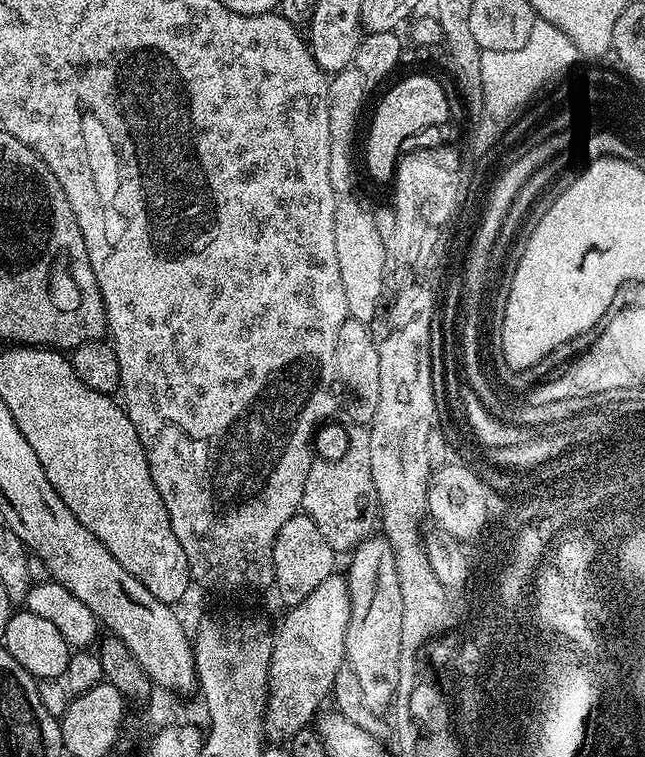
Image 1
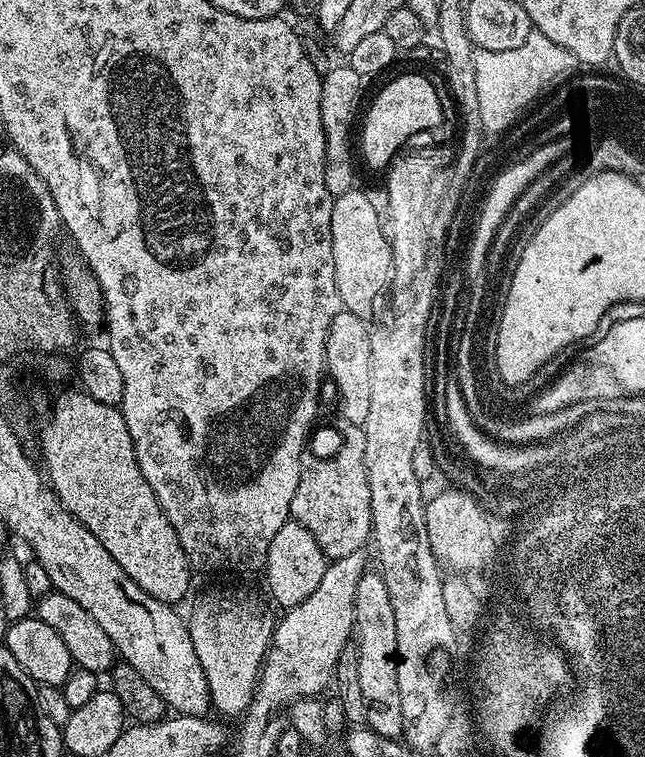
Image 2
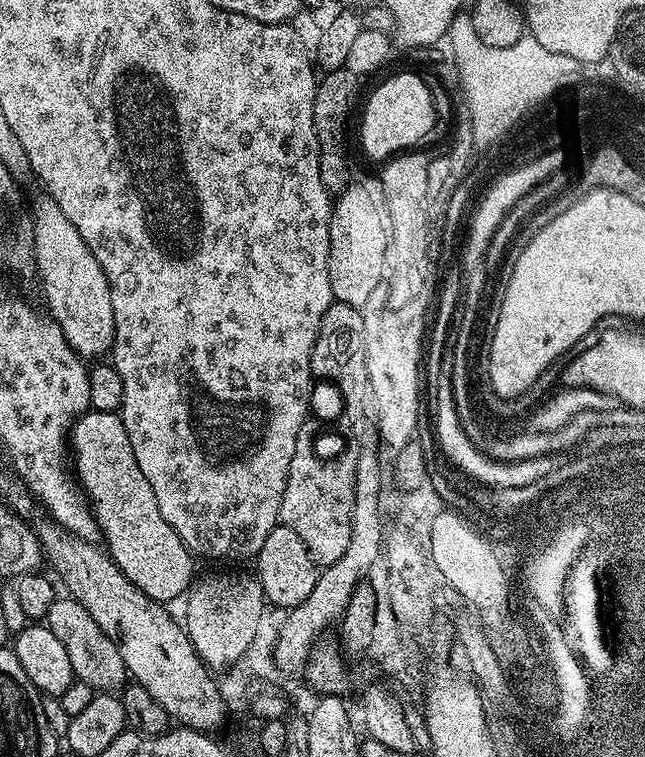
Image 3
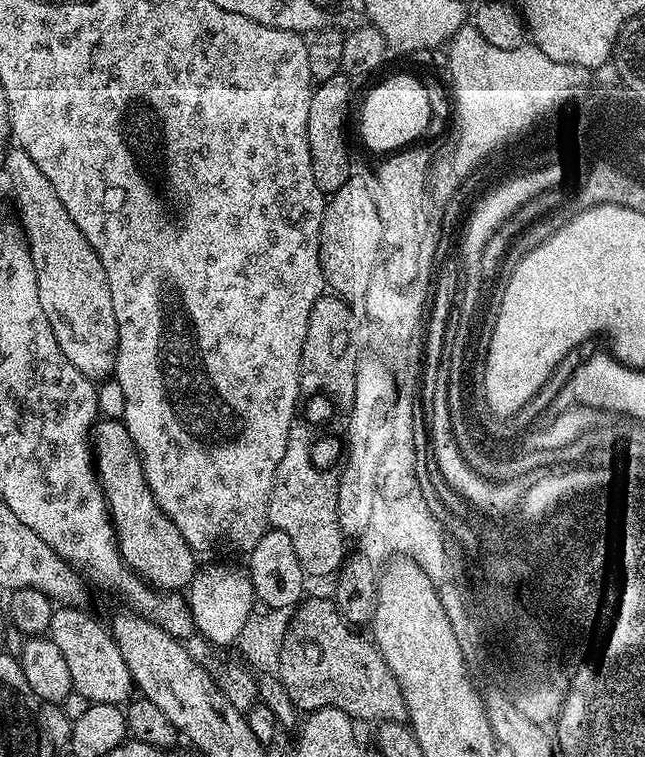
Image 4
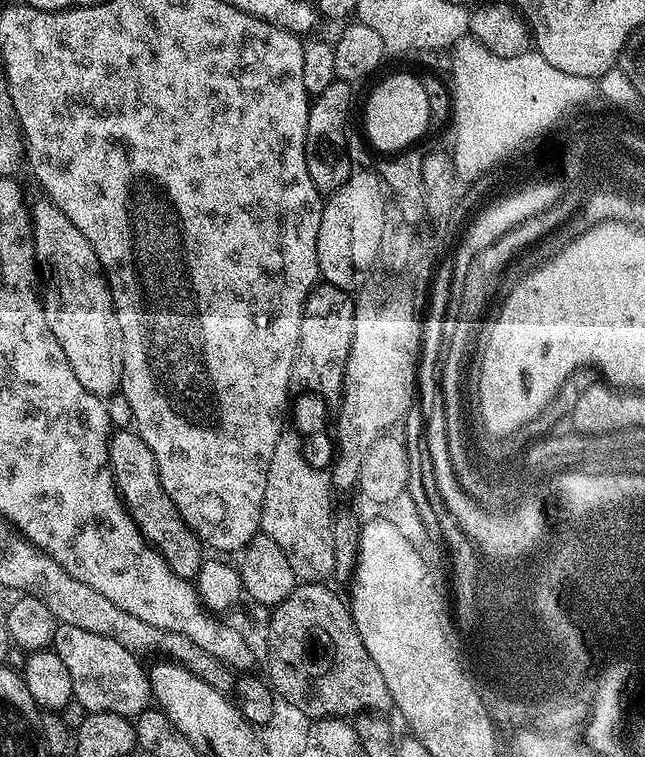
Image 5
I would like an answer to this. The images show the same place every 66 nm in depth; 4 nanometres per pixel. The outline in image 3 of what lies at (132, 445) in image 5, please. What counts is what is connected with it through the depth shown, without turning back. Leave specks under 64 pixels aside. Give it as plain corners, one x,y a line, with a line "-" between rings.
89,410
79,416
70,433
70,460
74,465
75,479
82,485
82,491
92,505
92,513
102,540
104,536
106,551
122,570
122,574
126,574
126,578
130,578
130,582
134,582
134,586
138,586
138,590
142,590
142,594
146,594
151,600
179,601
192,587
194,557
182,538
178,538
170,522
162,518
162,510
158,510
158,498
154,498
150,482
146,482
142,469
138,467
138,458
134,458
134,446
130,446
130,434
126,434
126,426
119,415
115,412

